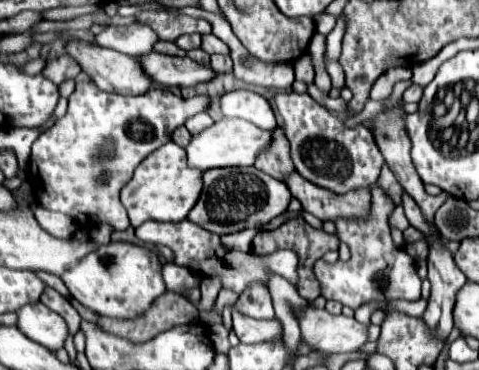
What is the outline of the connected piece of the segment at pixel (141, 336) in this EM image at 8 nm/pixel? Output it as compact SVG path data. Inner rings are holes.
M165 292L153 304L153 310L149 310L149 314L145 314L145 318L139 318L137 322L117 322L115 318L99 318L95 324L107 334L115 334L135 344L143 344L163 330L169 330L179 324L195 324L197 320L199 312L195 304L185 298L177 298L177 294Z

